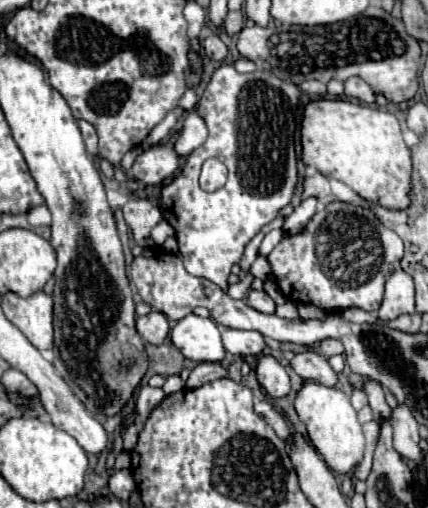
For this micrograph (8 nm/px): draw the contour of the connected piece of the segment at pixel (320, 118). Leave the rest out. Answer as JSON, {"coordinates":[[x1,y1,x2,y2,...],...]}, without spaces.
{"coordinates":[[317,100,309,102,303,112,301,126,301,144,303,144,303,162,317,168,323,176,345,182,361,198,371,204,379,204,389,210,405,210,411,206,411,152,403,142,399,120,387,112,386,107,361,106,349,100]]}

